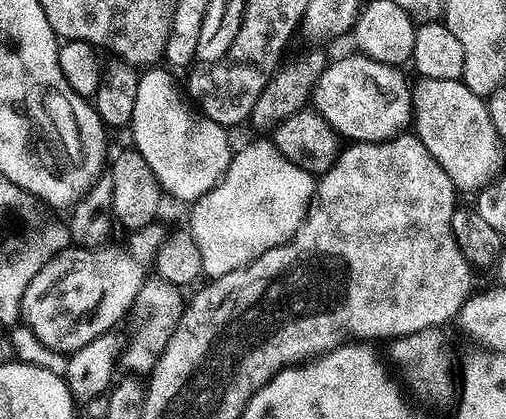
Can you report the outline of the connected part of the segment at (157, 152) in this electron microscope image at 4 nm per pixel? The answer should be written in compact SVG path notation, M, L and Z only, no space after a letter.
M149 66L144 69L138 75L137 78L137 89L135 90L135 110L133 111L133 119L131 121L131 129L133 128L133 144L132 147L137 153L142 156L147 162L147 166L151 166L151 170L155 174L155 178L161 184L162 193L174 196L177 200L197 200L200 198L201 194L207 193L212 187L216 187L217 181L224 175L226 166L229 164L231 158L233 157L235 148L234 145L229 145L229 136L227 133L226 125L215 122L211 118L207 118L201 113L181 92L177 89L177 84L173 81L174 73L170 71L168 67L165 66Z

